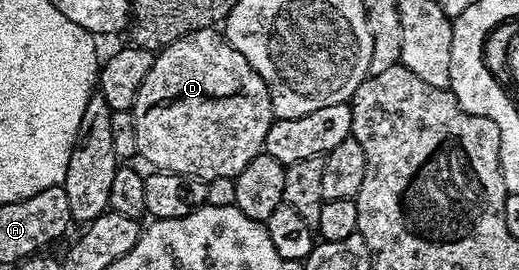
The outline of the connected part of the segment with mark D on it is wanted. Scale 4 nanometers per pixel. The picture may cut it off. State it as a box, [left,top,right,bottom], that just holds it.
[132,28,275,180]

